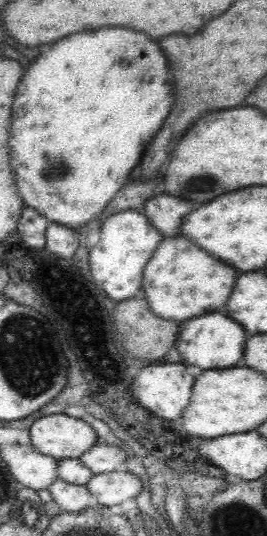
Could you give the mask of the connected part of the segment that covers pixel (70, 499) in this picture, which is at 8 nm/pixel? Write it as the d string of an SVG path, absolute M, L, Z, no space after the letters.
M61 479L55 480L49 488L52 500L59 505L60 512L80 514L89 506L91 493L85 485L69 484Z

